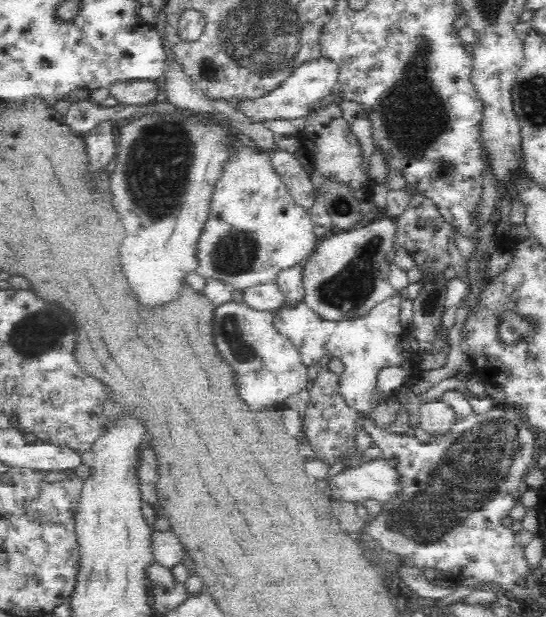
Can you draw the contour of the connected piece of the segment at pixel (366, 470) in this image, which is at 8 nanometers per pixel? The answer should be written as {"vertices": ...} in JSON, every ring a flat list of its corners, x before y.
{"vertices":[[374,459,356,467,347,466,342,472,327,480,327,490,329,490,328,500,335,503,363,503,370,499,383,502,398,490,393,463]]}

